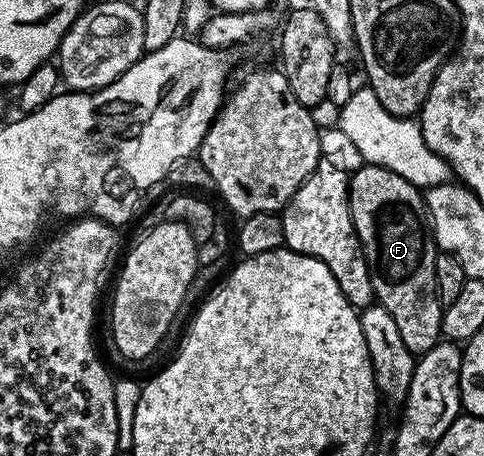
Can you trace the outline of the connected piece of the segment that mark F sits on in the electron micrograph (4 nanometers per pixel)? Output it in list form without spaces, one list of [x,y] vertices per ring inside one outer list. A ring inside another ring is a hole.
[[[364,165],[349,176],[349,204],[355,233],[361,242],[365,260],[369,263],[373,298],[380,307],[387,309],[387,313],[391,313],[391,317],[395,317],[395,325],[403,336],[407,349],[411,349],[414,356],[420,357],[424,351],[431,349],[443,339],[441,334],[443,304],[441,298],[437,296],[435,281],[435,261],[439,248],[433,241],[433,232],[427,222],[424,194],[391,169]]]

